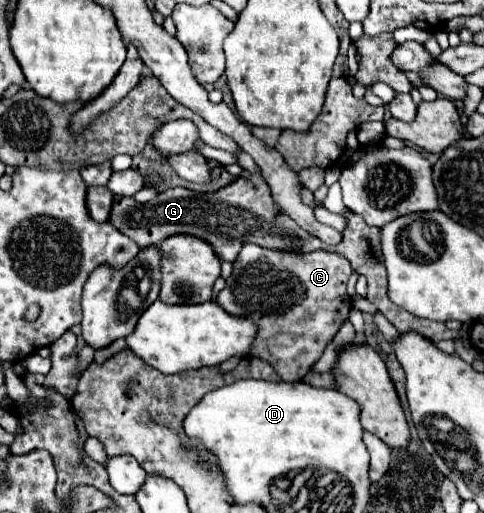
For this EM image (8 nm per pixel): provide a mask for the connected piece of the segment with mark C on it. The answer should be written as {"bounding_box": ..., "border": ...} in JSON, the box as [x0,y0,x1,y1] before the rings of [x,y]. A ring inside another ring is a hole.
{"bounding_box":[218,244,352,382],"border":[[[244,244],[242,252],[234,262],[234,270],[226,280],[224,290],[218,294],[218,304],[242,318],[250,318],[258,324],[258,336],[252,344],[250,354],[266,360],[284,382],[298,382],[302,380],[314,362],[322,356],[324,348],[332,342],[340,326],[348,320],[348,312],[352,300],[346,292],[346,282],[352,274],[352,266],[348,260],[334,252],[310,252],[310,254],[296,254],[296,252],[280,252],[280,250],[266,250],[256,244]]]}

